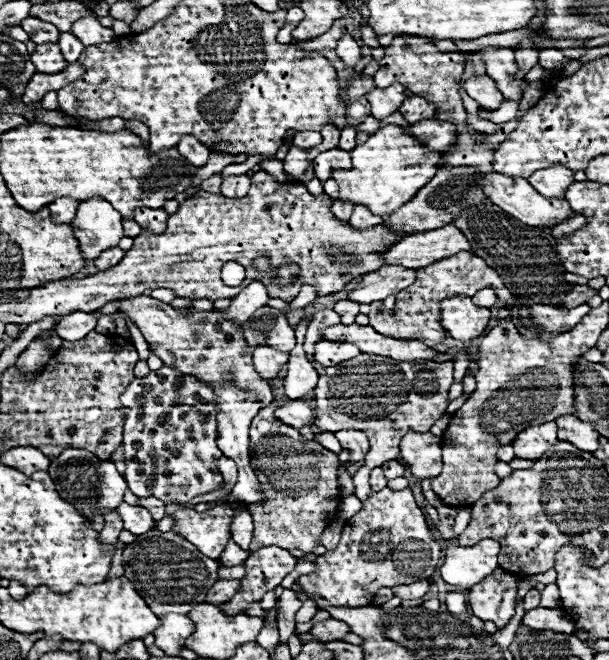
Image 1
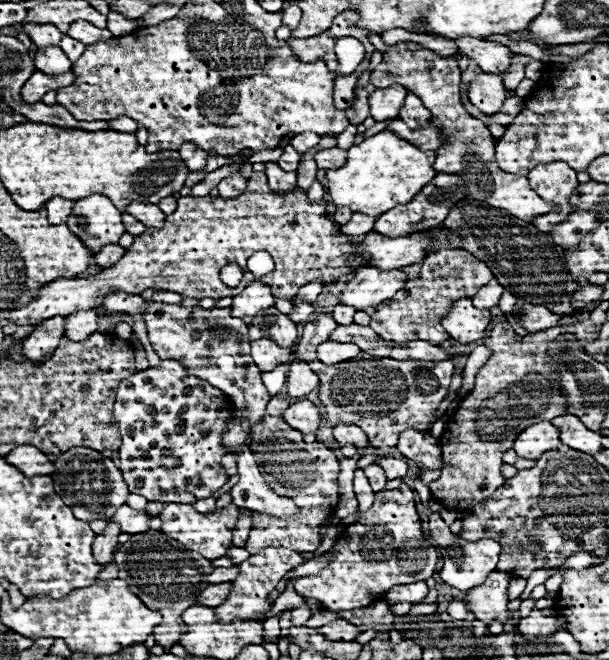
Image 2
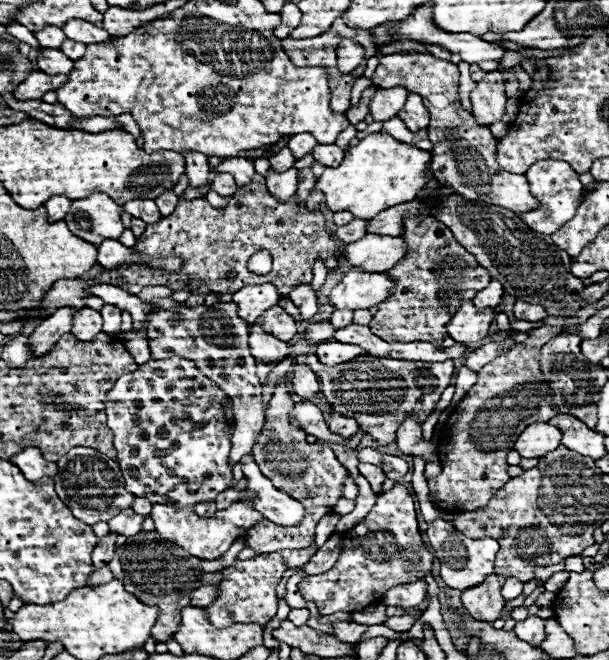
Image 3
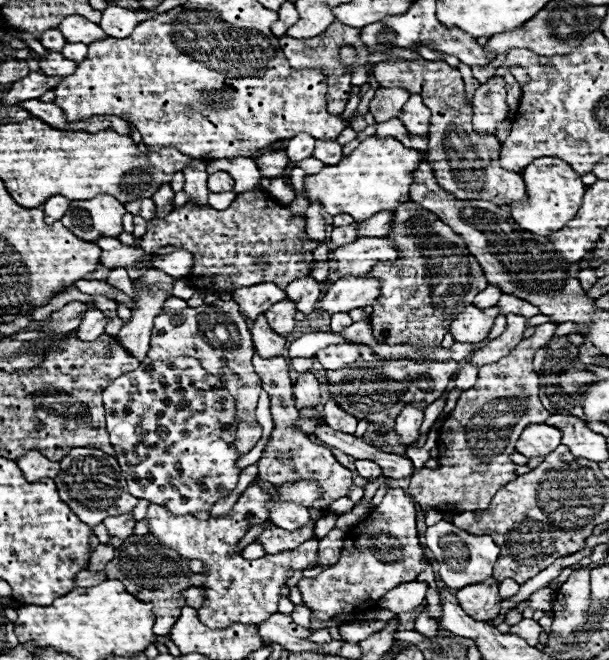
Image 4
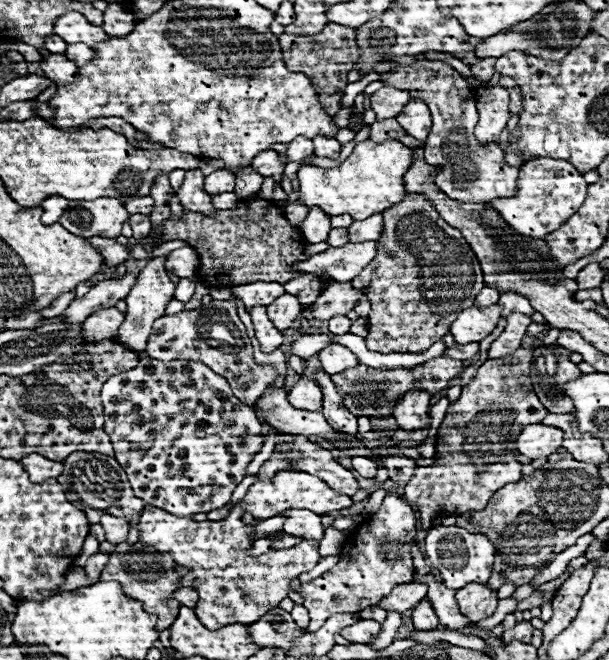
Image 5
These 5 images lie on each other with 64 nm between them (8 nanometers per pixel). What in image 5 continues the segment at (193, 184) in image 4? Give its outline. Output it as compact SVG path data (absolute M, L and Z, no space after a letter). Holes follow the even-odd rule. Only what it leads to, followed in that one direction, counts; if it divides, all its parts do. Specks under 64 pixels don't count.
M188 170L186 180L176 192L180 198L180 204L184 210L198 212L198 214L216 214L216 208L212 204L212 196L204 190L204 174L200 170Z

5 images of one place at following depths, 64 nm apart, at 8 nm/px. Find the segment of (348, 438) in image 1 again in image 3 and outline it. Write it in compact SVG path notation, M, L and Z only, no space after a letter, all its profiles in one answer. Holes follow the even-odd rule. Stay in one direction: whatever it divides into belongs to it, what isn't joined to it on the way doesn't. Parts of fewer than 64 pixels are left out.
M330 408L330 416L328 416L328 426L332 432L344 436L344 438L352 438L358 430L358 422L354 422L352 418L346 418L346 416L340 416L336 414L332 408Z

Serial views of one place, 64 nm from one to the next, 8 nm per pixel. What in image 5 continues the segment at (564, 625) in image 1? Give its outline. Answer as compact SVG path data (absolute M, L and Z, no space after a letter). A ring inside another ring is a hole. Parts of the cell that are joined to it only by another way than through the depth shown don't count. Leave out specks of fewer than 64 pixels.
M520 622L520 624L516 624L514 628L510 628L510 630L506 630L504 634L502 634L502 640L506 642L506 644L510 644L512 640L520 640L520 642L530 642L530 638L532 638L532 624L530 622Z

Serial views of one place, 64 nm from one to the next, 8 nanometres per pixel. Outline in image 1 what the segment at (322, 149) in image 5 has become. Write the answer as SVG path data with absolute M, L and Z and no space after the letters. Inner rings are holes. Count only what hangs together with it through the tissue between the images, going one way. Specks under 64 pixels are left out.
M332 148L332 150L320 152L314 158L314 172L316 172L316 178L322 180L322 182L328 180L334 170L348 168L348 166L352 166L350 154L346 150L340 150L340 148Z

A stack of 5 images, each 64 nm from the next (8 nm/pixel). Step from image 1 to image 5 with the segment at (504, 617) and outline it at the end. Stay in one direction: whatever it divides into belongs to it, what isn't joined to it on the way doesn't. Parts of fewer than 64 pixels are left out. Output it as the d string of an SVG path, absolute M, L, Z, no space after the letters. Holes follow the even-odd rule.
M468 584L456 592L460 612L470 620L478 622L492 616L498 608L496 590L490 590L486 584Z

